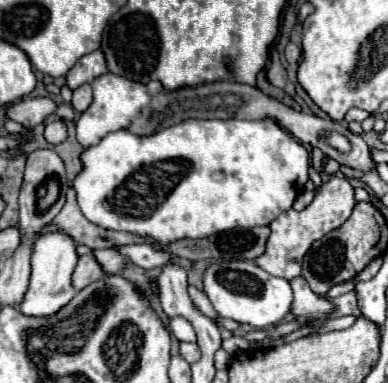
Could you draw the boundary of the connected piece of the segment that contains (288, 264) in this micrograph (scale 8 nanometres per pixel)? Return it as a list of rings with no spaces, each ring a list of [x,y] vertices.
[[[330,175],[330,179],[316,189],[314,201],[304,211],[294,211],[294,209],[284,211],[280,217],[276,217],[270,223],[270,237],[266,241],[266,251],[254,263],[264,271],[268,271],[270,275],[284,277],[288,281],[298,277],[302,269],[300,261],[310,249],[310,245],[318,241],[322,235],[338,229],[350,217],[354,205],[356,205],[354,189],[348,183],[348,179],[344,175]]]

